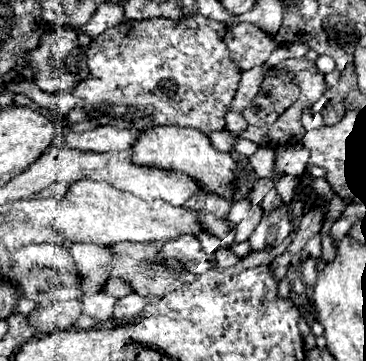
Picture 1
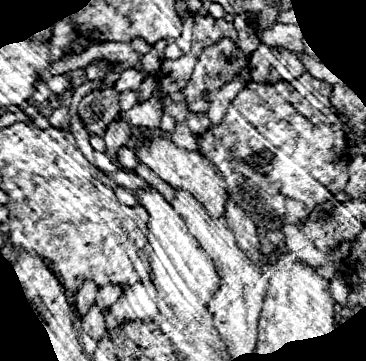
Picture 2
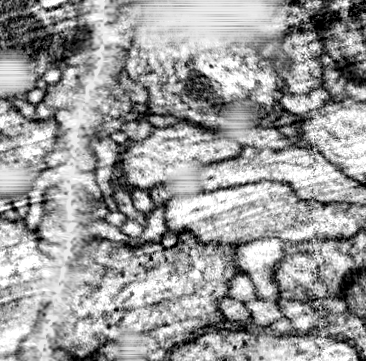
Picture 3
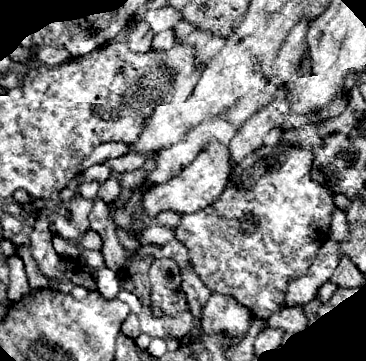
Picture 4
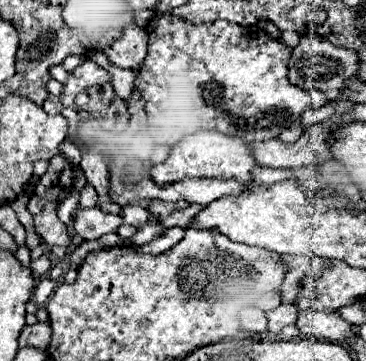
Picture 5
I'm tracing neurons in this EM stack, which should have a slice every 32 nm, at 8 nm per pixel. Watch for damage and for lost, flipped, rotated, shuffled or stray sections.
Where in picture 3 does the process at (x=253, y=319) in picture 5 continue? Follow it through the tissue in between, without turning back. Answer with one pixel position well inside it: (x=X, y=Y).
(x=235, y=311)

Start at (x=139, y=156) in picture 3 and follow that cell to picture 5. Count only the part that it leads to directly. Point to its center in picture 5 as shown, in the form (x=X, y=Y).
(x=205, y=154)

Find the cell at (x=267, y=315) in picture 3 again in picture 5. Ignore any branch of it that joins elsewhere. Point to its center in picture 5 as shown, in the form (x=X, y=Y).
(x=286, y=315)

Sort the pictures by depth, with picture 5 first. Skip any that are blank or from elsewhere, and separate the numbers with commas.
5, 4, 1, 2, 3

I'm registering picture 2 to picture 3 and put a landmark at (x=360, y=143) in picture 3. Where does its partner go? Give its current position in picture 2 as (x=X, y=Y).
(x=296, y=314)

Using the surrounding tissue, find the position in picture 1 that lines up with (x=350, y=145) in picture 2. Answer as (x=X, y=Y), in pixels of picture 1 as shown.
(x=141, y=17)

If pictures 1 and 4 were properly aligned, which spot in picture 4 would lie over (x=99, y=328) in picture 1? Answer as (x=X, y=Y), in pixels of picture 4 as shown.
(x=141, y=7)

